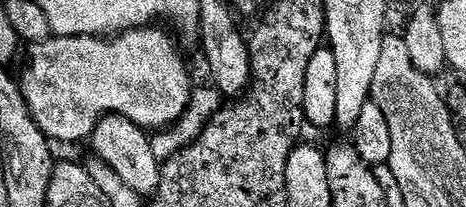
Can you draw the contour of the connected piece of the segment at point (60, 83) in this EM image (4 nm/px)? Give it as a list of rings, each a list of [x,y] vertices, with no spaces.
[[[161,26],[132,28],[116,36],[55,36],[41,44],[32,45],[29,65],[19,72],[19,83],[23,98],[50,141],[62,140],[65,144],[88,141],[95,126],[104,116],[122,116],[146,130],[164,130],[187,110],[195,81],[189,77],[189,68],[177,49],[177,44]]]

